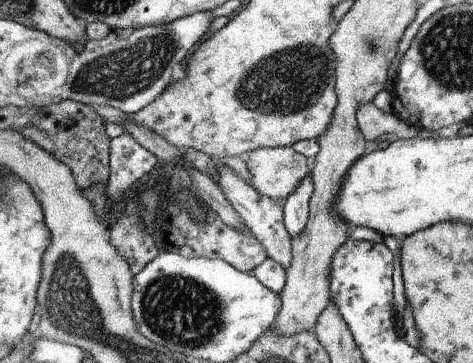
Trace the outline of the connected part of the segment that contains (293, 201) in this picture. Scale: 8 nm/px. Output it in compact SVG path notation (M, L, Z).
M310 173L287 196L282 206L283 224L288 236L300 236L309 216L309 201L312 195L312 180Z

